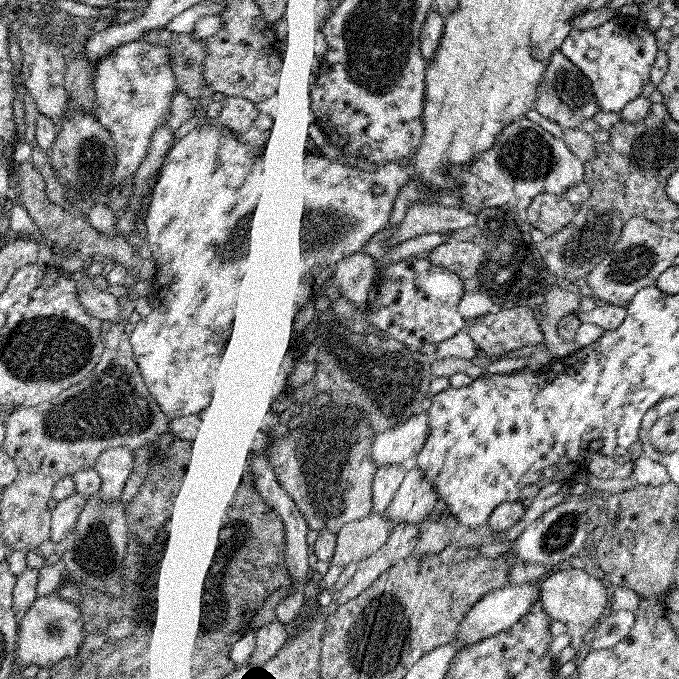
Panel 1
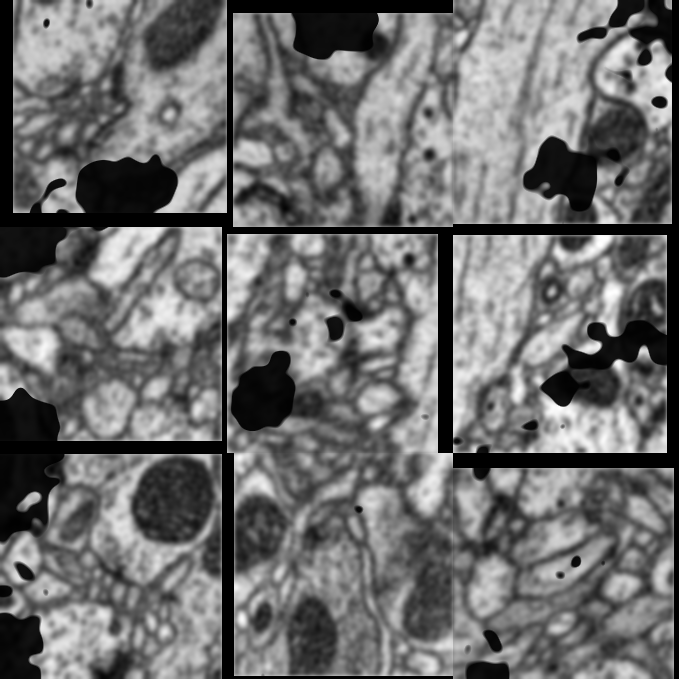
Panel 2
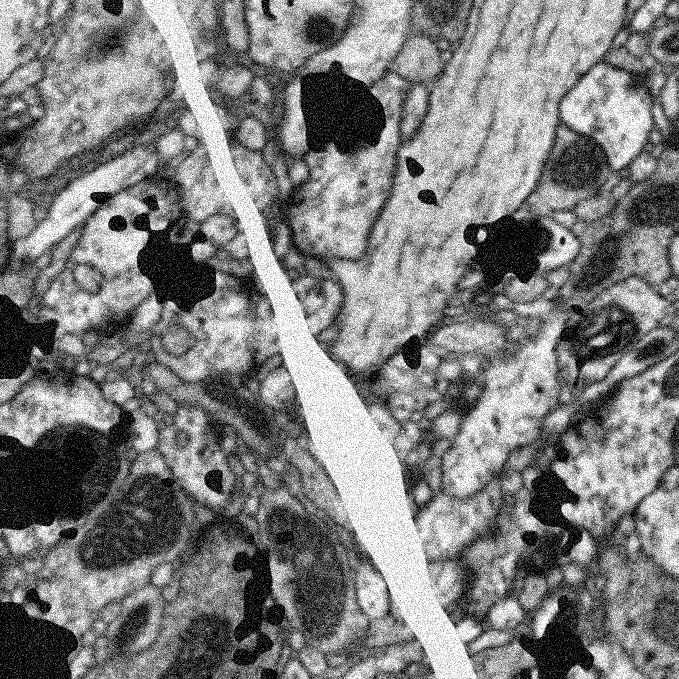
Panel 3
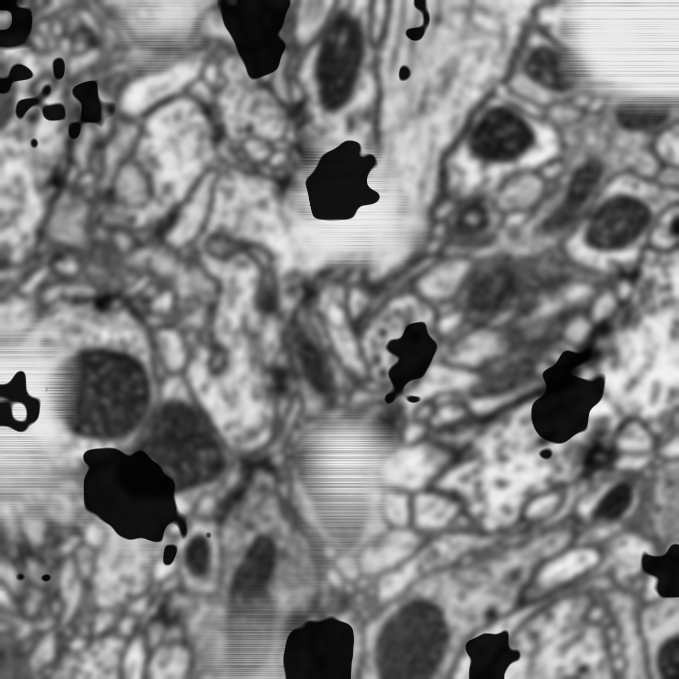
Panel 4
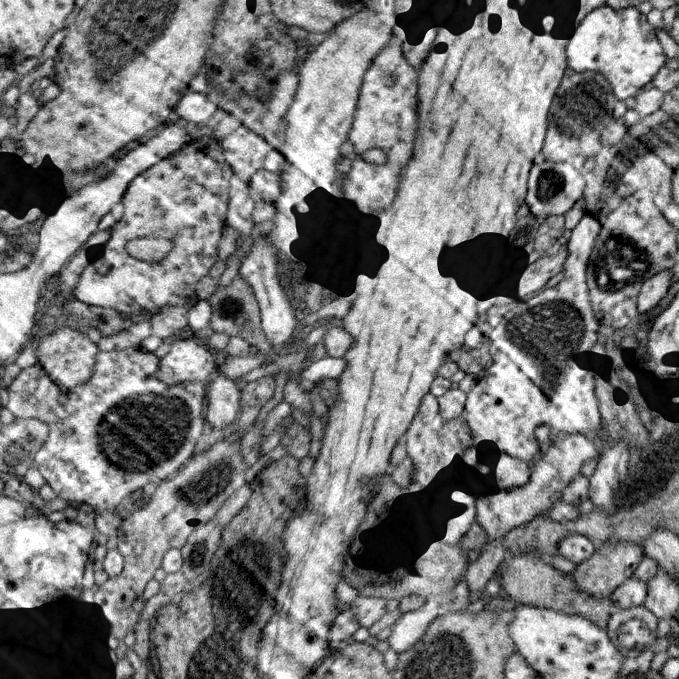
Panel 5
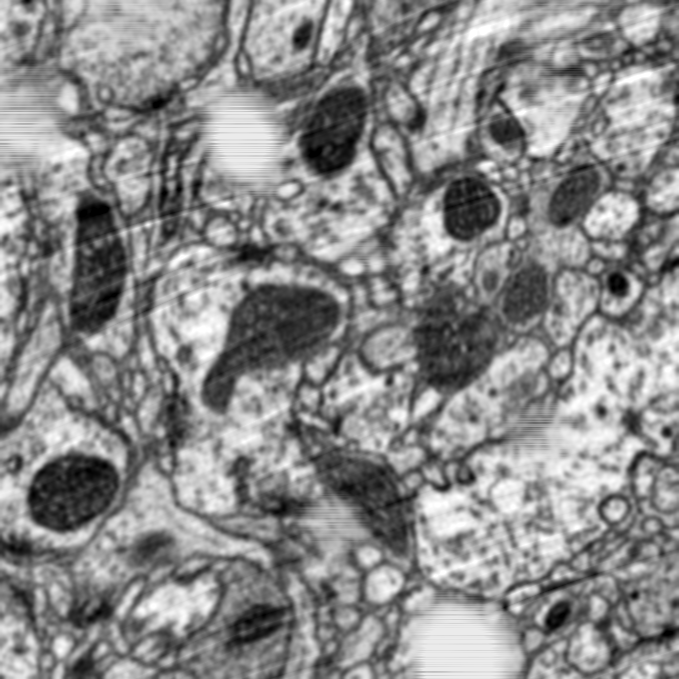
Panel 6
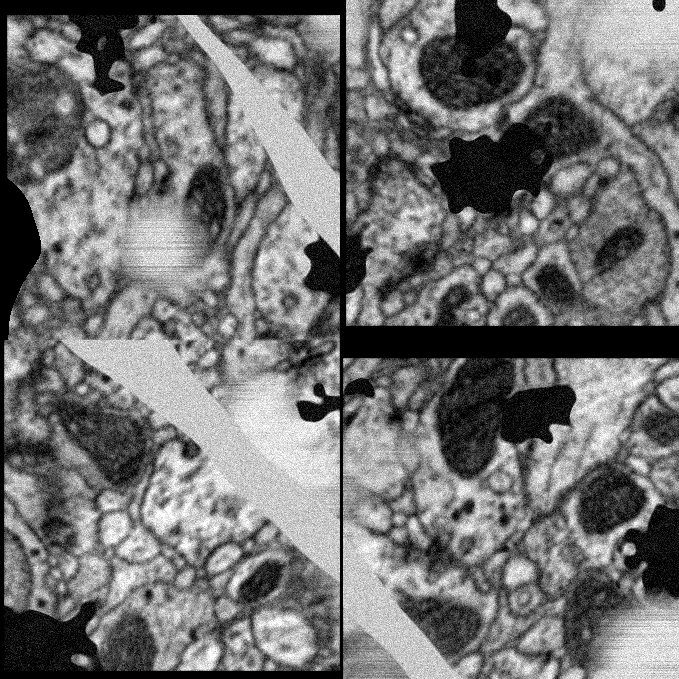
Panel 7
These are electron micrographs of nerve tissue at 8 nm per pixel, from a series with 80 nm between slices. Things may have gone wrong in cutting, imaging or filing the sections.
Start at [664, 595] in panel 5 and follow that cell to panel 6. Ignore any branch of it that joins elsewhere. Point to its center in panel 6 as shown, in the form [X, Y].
[589, 650]

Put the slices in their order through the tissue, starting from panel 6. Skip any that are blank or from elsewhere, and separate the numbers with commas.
6, 7, 1, 4, 3, 2, 5

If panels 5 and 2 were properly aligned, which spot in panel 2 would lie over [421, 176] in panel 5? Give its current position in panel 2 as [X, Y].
[454, 215]

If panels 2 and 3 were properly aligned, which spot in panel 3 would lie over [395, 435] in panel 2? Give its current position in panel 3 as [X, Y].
[283, 426]

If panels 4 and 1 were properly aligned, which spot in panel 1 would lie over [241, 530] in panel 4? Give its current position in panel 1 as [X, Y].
[153, 497]

